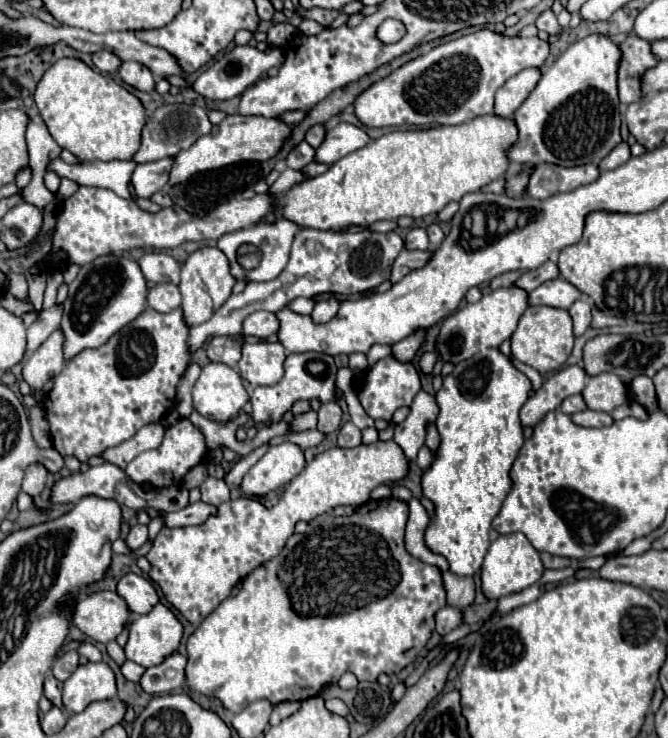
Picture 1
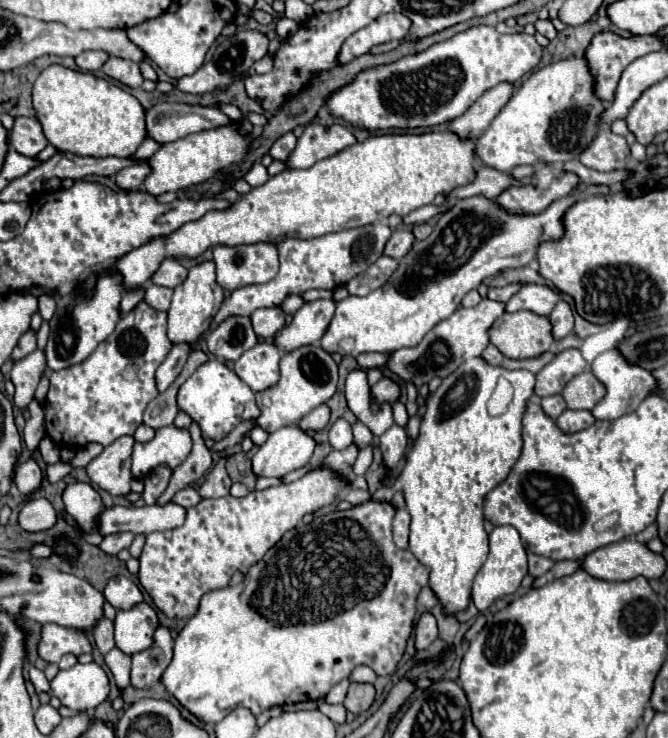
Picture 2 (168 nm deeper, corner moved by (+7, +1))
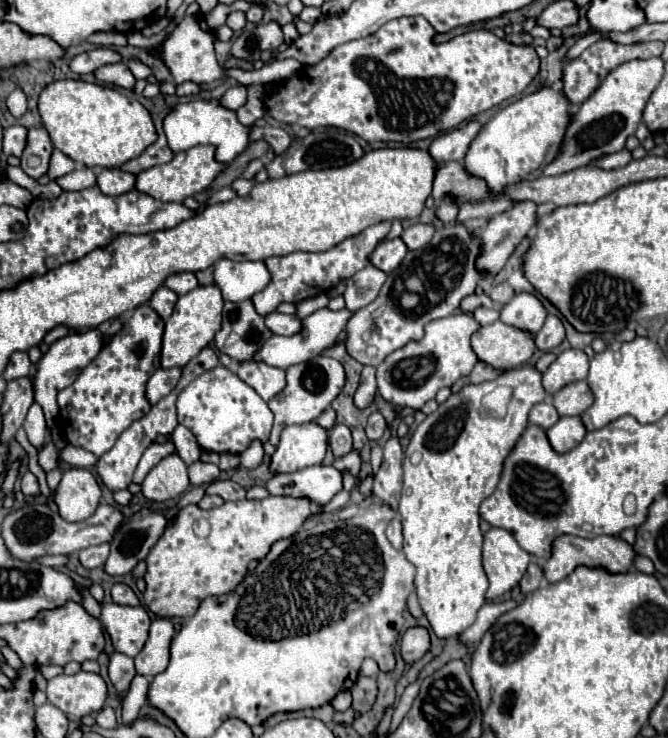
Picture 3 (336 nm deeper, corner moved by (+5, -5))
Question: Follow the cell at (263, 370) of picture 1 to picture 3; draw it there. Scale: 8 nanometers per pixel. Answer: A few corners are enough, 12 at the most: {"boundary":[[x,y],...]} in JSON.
{"boundary":[[244,361],[236,375],[264,401],[278,395],[284,369]]}

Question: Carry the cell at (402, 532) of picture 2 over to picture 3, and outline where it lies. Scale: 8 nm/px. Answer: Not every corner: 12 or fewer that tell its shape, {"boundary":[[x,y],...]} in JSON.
{"boundary":[[398,517],[388,525],[386,537],[402,549],[402,523]]}

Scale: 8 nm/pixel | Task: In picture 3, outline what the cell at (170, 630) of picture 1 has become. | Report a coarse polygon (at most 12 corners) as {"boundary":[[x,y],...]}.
{"boundary":[[104,603],[102,625],[116,651],[136,657],[148,639],[142,605]]}

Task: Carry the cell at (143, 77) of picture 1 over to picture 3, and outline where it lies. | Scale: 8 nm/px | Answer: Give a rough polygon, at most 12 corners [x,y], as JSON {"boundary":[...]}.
{"boundary":[[126,63],[94,71],[98,81],[134,89],[136,77]]}

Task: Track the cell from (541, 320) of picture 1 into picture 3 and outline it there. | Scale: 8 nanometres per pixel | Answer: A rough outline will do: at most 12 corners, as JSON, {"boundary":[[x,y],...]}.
{"boundary":[[502,321],[480,327],[480,361],[514,369],[536,353],[534,335]]}

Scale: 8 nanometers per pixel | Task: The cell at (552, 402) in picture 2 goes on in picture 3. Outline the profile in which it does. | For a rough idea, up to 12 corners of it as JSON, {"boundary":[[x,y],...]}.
{"boundary":[[550,401],[534,405],[530,423],[550,429],[560,415]]}

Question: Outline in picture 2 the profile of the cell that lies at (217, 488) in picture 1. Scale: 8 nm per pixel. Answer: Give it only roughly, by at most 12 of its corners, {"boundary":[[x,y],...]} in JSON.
{"boundary":[[226,458],[220,459],[200,485],[202,497],[230,493]]}

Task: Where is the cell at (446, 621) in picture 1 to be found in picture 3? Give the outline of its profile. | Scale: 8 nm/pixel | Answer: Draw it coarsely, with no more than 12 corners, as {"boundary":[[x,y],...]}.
{"boundary":[[426,627],[402,635],[400,651],[406,663],[420,661],[430,651]]}

